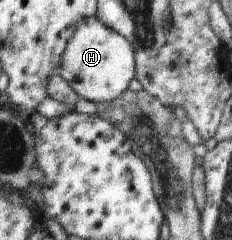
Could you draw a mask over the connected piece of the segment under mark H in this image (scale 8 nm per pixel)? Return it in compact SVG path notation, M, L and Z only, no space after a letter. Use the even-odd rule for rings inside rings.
M89 16L80 21L80 24L74 29L73 35L67 41L57 71L56 75L61 76L79 98L92 101L94 104L112 102L128 89L129 82L135 78L134 49L125 37L101 23L96 16Z

